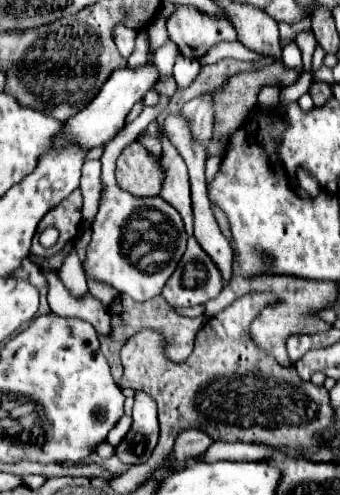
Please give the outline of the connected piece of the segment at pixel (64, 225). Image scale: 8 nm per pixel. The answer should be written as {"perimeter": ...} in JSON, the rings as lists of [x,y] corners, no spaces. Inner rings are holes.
{"perimeter":[[[78,188],[78,190],[74,190],[60,206],[52,208],[52,210],[40,220],[38,230],[36,230],[34,238],[32,238],[32,248],[30,248],[30,252],[32,252],[34,256],[40,256],[40,258],[48,258],[48,256],[58,254],[58,252],[66,246],[66,242],[70,242],[70,240],[76,238],[78,228],[80,228],[80,220],[82,220],[82,194],[80,194],[80,188]],[[48,226],[58,228],[58,230],[60,230],[60,238],[58,238],[58,244],[56,244],[54,248],[48,248],[48,250],[46,250],[46,248],[40,246],[38,236],[40,236],[40,232],[42,232],[44,228],[48,228]]]}

